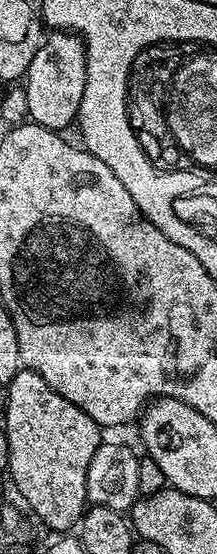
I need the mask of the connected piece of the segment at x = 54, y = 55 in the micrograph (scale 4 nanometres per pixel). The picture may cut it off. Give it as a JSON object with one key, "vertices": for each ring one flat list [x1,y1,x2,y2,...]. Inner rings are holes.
{"vertices":[[51,30,43,38,42,46,36,49,24,76,29,122,49,131,65,132,65,127,75,122,84,97,86,80,86,45,73,33]]}

